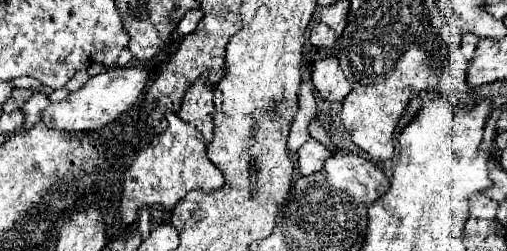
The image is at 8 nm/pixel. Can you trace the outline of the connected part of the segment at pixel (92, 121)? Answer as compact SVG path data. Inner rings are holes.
M126 65L126 67L112 67L102 71L96 77L90 77L88 83L84 87L80 87L78 91L70 93L70 97L62 103L52 103L42 111L42 121L50 127L50 129L60 129L60 131L94 131L94 129L102 129L104 125L112 123L114 119L118 119L120 113L128 111L138 95L142 93L142 89L146 87L150 77L150 71L142 65Z

